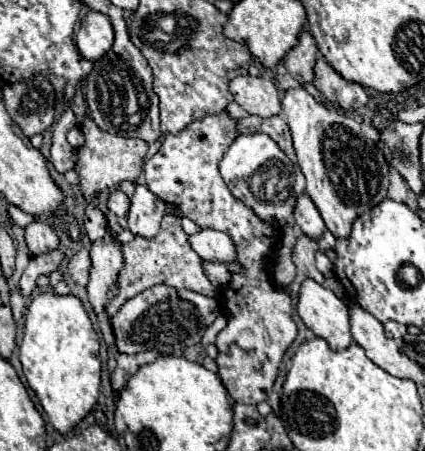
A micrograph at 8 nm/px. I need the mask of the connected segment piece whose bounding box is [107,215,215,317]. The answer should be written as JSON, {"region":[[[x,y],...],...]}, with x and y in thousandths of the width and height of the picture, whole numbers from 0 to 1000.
{"region":[[[388,477],[384,490],[379,490],[379,512],[374,512],[369,525],[360,525],[360,530],[318,525],[313,534],[289,539],[285,557],[289,557],[289,570],[294,570],[294,592],[275,614],[280,650],[252,676],[256,703],[266,703],[299,663],[318,659],[322,650],[332,650],[341,641],[365,636],[369,627],[388,627],[388,632],[402,632],[402,636],[416,636],[416,641],[435,636],[435,641],[464,645],[482,659],[506,659],[506,636],[487,619],[487,605],[478,596],[478,574],[449,552],[445,521],[431,512],[421,477]]]}

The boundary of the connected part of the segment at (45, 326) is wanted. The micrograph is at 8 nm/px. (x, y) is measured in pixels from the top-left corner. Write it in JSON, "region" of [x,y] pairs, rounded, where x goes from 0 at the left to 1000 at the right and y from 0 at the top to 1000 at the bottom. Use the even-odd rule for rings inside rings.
{"region":[[[96,650],[78,659],[59,698],[45,796],[68,858],[92,880],[139,960],[167,956],[228,894],[238,849],[233,747],[219,734],[195,672],[176,654]]]}

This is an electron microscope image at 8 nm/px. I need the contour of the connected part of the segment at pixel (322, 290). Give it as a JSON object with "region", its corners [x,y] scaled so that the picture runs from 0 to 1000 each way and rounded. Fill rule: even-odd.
{"region":[[[718,619],[704,645],[704,676],[699,676],[704,703],[713,707],[713,716],[755,752],[765,752],[774,761],[774,769],[784,778],[807,778],[831,761],[831,743],[826,743],[826,721],[821,721],[821,681],[816,672],[807,672],[779,641],[751,632],[736,619]]]}

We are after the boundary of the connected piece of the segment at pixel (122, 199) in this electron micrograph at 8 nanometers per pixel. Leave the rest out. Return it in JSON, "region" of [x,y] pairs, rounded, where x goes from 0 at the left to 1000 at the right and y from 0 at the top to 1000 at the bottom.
{"region":[[[266,419],[252,437],[252,455],[256,455],[256,468],[271,472],[275,481],[289,481],[304,463],[304,437],[294,437],[294,428],[285,419]]]}

